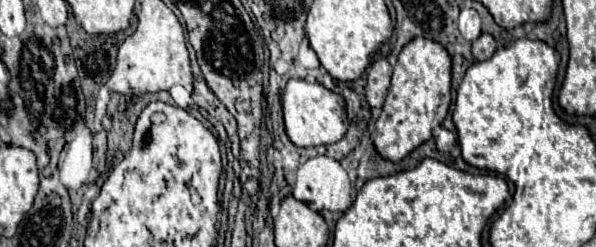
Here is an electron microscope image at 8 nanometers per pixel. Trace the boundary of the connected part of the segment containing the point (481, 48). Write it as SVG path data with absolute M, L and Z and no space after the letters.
M481 34L475 42L473 42L473 56L475 60L483 62L485 58L491 58L493 56L493 50L497 48L497 42L491 34Z

